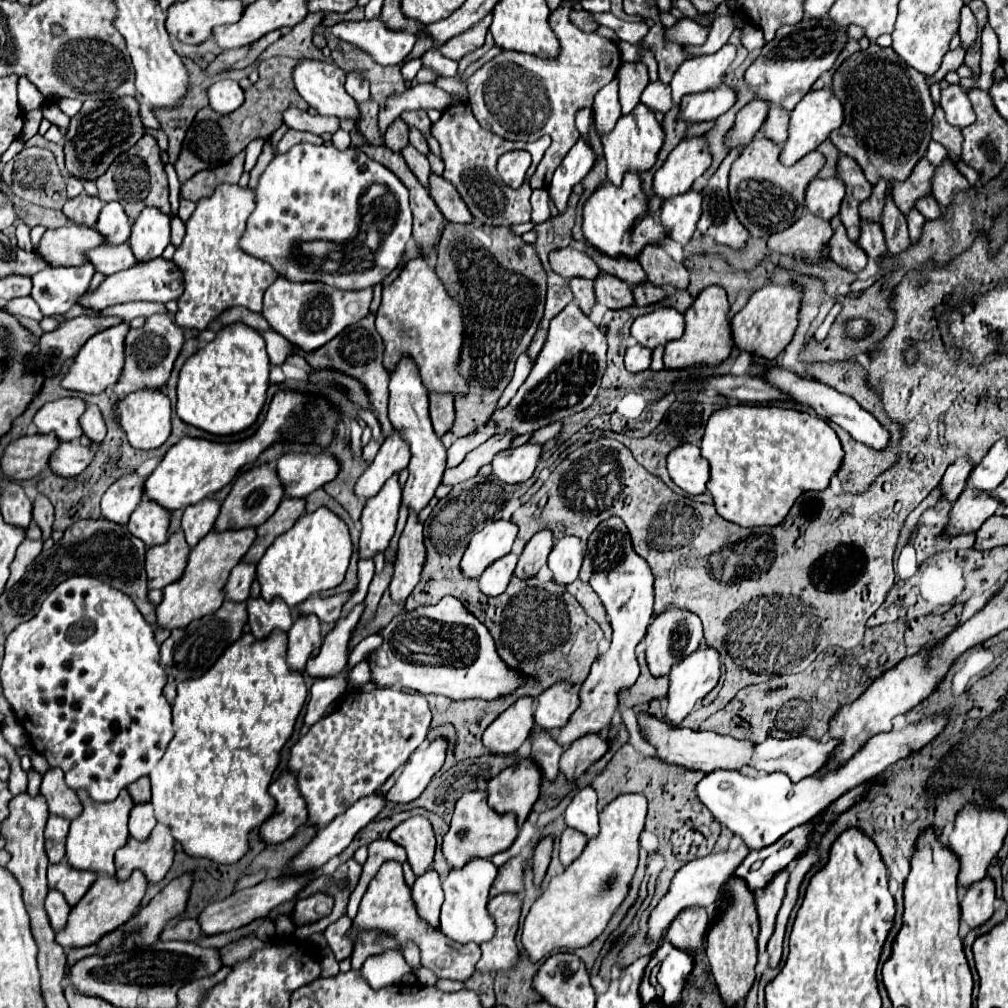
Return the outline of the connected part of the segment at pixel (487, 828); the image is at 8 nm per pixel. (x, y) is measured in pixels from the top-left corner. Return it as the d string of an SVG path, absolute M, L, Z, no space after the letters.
M467 791L455 805L449 833L443 839L443 855L451 867L465 867L475 857L489 859L491 855L505 851L517 839L517 815L515 813L497 813L487 805L487 791Z

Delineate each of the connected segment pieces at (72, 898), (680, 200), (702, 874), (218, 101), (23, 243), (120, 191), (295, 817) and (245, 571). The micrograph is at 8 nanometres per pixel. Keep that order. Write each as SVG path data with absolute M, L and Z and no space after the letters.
M67 859L49 865L47 869L49 889L63 893L71 907L85 895L85 891L93 885L95 879L97 879L95 871L77 871L67 863Z
M691 189L683 195L665 199L661 207L661 223L667 227L669 237L681 245L689 243L695 225L701 217L701 193Z
M741 843L737 849L727 849L727 851L711 853L707 857L693 859L687 865L683 865L677 871L677 875L675 875L671 887L669 887L669 893L659 901L659 905L653 909L653 913L649 917L649 939L661 941L661 937L667 931L671 919L675 915L679 915L681 909L691 907L691 905L713 907L713 903L717 901L717 895L721 891L721 883L725 883L725 879L729 879L729 875L739 867L739 863L741 863L741 859L745 859L745 855L749 855L749 847L745 843Z
M223 79L209 87L209 105L219 115L229 115L243 105L243 89L237 81Z
M19 221L19 225L17 225L17 245L19 247L33 247L31 237L29 237L29 225L23 221Z
M147 133L135 147L131 147L125 155L121 155L121 159L117 159L117 163L113 163L113 167L109 167L109 171L97 181L97 187L99 187L99 199L105 203L111 201L121 203L131 221L135 221L145 207L157 207L167 215L169 213L167 173L163 169L161 151L155 137Z
M291 771L281 775L271 787L271 797L277 801L275 813L261 825L259 833L265 843L281 843L293 837L297 827L307 823L307 803L297 789L297 775Z
M239 563L225 585L225 599L231 601L247 601L249 599L249 587L255 579L255 565L253 563Z

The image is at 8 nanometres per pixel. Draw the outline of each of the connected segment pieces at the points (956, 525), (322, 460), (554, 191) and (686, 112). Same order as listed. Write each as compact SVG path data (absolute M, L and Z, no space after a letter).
M965 489L953 505L953 515L949 517L949 535L973 533L977 531L1003 503L989 491Z
M285 453L279 461L277 461L277 473L279 479L283 481L285 487L285 495L289 497L307 497L309 493L313 493L315 489L323 487L325 483L333 481L339 473L339 463L331 453Z
M579 139L577 145L569 151L569 155L563 159L563 163L557 167L553 181L549 185L549 197L553 199L559 215L565 213L573 187L589 173L593 161L593 149L583 139Z
M721 83L709 91L685 95L681 101L679 117L687 123L711 121L729 111L735 105L735 101L737 101L737 91L727 83Z

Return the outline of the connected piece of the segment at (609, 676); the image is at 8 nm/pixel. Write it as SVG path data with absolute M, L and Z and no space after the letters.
M609 517L591 533L583 559L583 571L589 575L589 585L599 595L607 611L609 623L613 627L613 639L607 653L595 659L589 677L581 685L581 705L577 707L569 723L559 731L559 745L571 745L575 739L587 733L601 733L611 725L613 713L619 705L619 695L629 689L639 677L635 647L645 637L647 627L653 621L653 575L649 573L649 565L633 551L629 533L625 531L621 519Z

